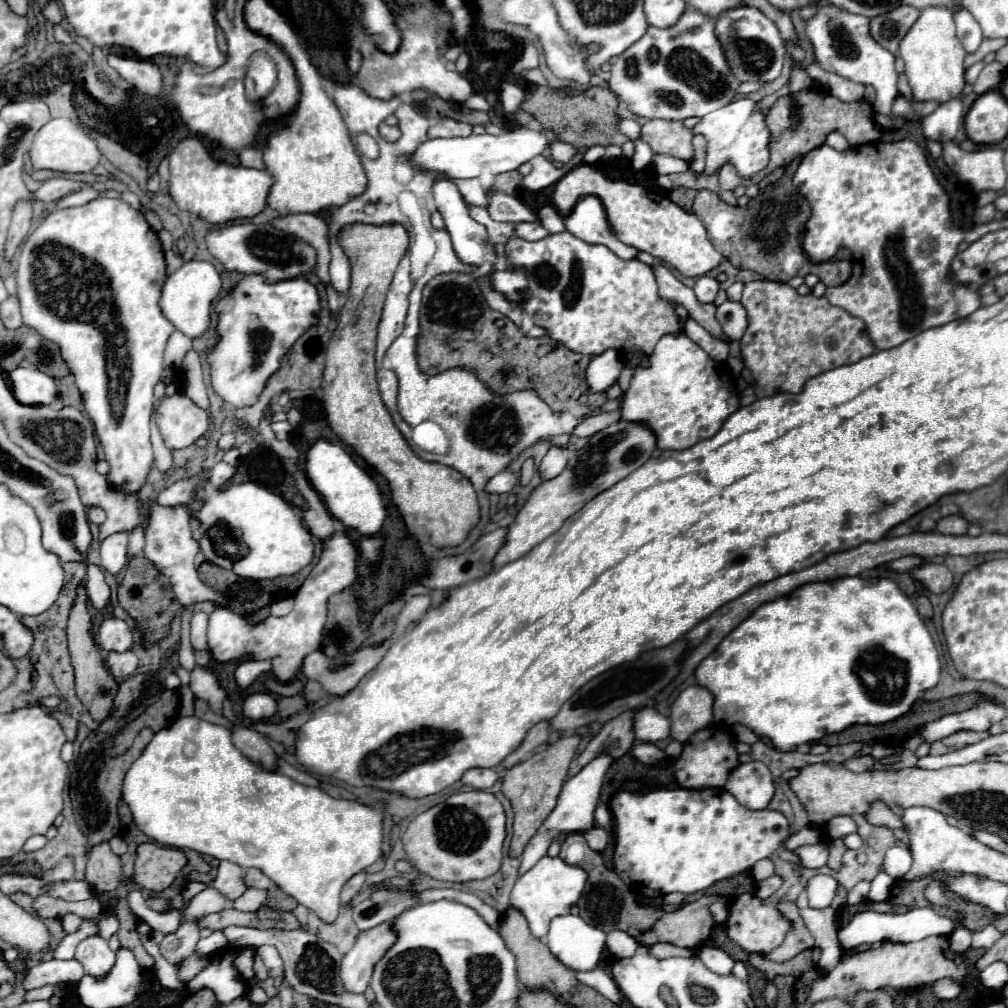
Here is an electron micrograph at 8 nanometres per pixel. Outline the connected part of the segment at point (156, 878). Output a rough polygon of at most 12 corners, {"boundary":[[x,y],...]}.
{"boundary":[[147,842],[137,884],[159,892],[187,864],[177,848]]}

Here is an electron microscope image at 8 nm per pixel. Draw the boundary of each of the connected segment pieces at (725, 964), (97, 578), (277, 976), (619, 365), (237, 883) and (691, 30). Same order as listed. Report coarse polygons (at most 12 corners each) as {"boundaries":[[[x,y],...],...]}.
{"boundaries":[[[703,946],[697,956],[717,974],[731,974],[733,960],[721,948]],[[96,565],[87,568],[86,591],[95,610],[113,614],[111,588]],[[261,946],[257,956],[275,984],[283,982],[283,962],[277,948]],[[605,350],[587,368],[589,390],[617,382],[623,362],[617,350]],[[223,860],[211,882],[229,902],[247,890],[245,868]],[[715,20],[649,26],[609,88],[641,118],[685,120],[739,88]]]}

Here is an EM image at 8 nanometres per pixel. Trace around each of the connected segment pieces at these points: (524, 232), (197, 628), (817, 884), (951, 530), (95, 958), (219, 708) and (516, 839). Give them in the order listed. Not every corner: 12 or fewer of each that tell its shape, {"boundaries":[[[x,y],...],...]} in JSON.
{"boundaries":[[[519,222],[515,234],[523,240],[541,240],[549,232],[539,222]],[[207,614],[191,617],[191,644],[207,650]],[[829,874],[807,882],[811,908],[827,908],[837,896],[839,882]],[[945,516],[937,524],[941,534],[967,534],[963,516]],[[101,936],[77,946],[85,974],[105,978],[117,958]],[[203,666],[191,670],[189,688],[215,714],[227,694]],[[579,734],[505,770],[515,812],[509,854],[521,856],[551,814]]]}

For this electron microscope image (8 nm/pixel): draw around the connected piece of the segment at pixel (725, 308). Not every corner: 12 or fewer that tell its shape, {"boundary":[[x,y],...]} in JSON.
{"boundary":[[741,302],[717,306],[715,318],[729,342],[741,340],[749,326]]}

